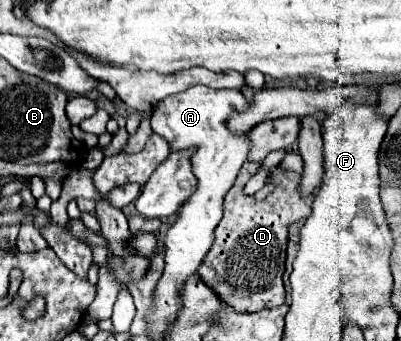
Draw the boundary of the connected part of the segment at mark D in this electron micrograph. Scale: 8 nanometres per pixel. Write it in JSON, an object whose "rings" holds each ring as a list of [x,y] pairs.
{"rings":[[[245,163],[237,175],[235,185],[229,189],[225,195],[223,203],[223,219],[215,227],[215,241],[209,249],[209,253],[203,259],[203,265],[209,269],[215,269],[217,275],[213,283],[207,283],[229,307],[233,307],[239,313],[253,313],[263,307],[277,307],[285,303],[285,287],[283,287],[283,271],[285,271],[285,249],[287,249],[287,227],[297,221],[297,219],[307,219],[311,213],[311,201],[313,199],[303,199],[297,193],[299,185],[299,175],[297,173],[283,173],[279,169],[273,169],[271,173],[277,177],[277,189],[263,201],[253,201],[253,197],[243,195],[243,185],[251,175],[255,175],[259,169],[259,163]]]}

